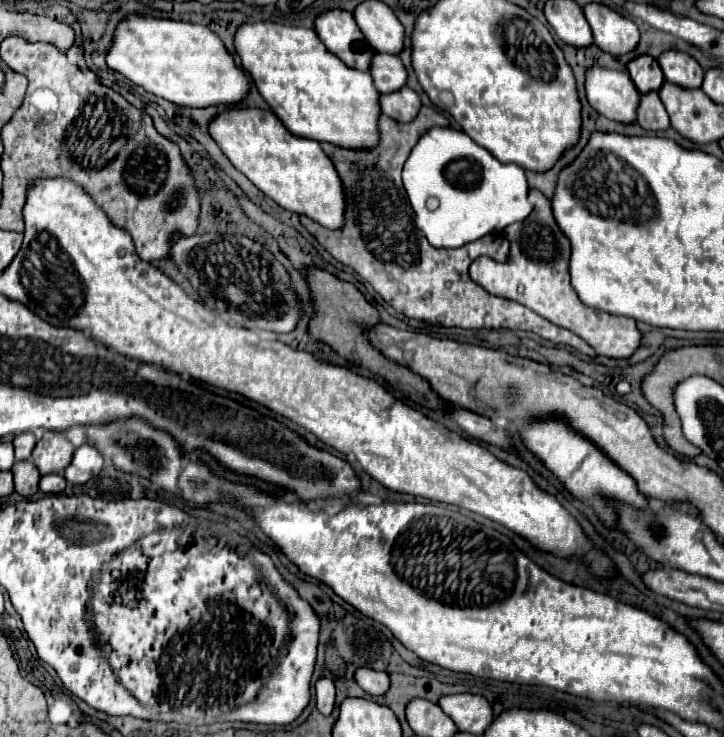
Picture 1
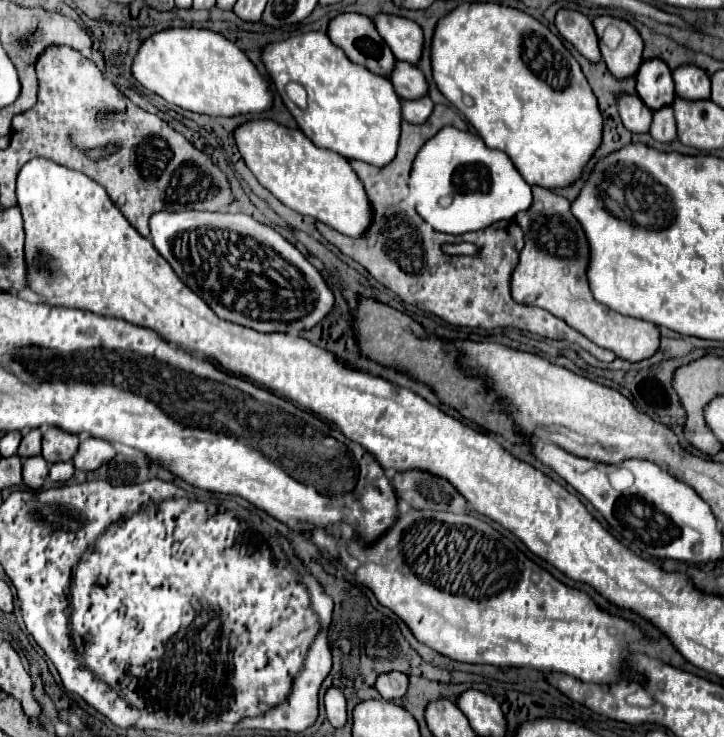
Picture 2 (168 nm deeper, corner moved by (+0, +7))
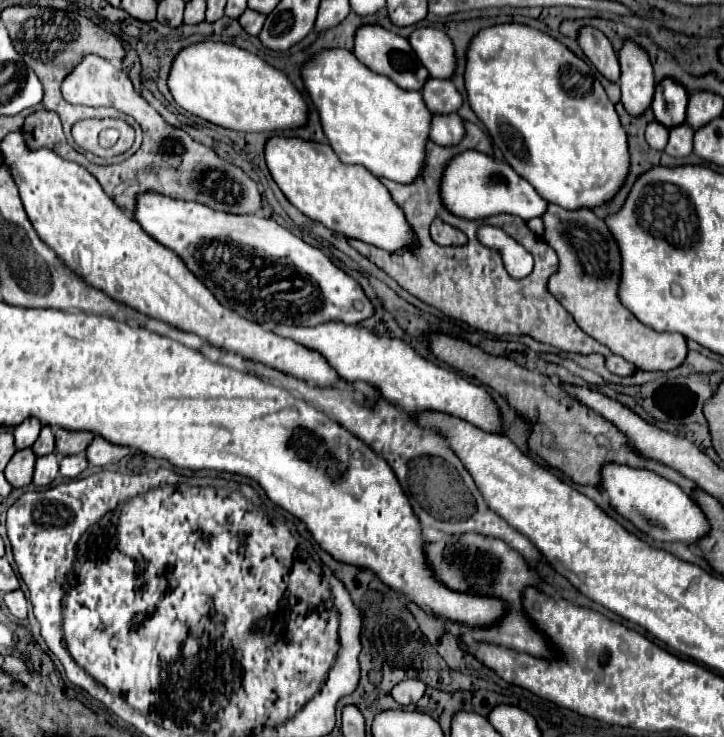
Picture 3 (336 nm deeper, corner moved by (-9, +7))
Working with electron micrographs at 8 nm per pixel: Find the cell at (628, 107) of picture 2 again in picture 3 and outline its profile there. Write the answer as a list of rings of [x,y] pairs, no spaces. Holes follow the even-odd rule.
[[[651,122],[647,126],[647,132],[645,132],[645,138],[647,138],[647,144],[655,150],[665,150],[667,146],[667,134],[669,130],[665,126],[661,126],[659,122]]]

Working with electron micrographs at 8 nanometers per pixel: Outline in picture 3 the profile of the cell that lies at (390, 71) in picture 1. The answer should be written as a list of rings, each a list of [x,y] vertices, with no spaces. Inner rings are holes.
[[[429,78],[423,88],[423,100],[433,114],[451,114],[463,106],[463,98],[449,80]]]

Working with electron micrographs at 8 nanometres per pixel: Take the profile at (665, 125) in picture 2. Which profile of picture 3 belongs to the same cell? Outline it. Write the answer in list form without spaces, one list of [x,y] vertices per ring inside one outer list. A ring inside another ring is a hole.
[[[681,124],[677,128],[669,130],[669,144],[665,152],[675,158],[683,158],[691,154],[691,142],[693,142],[693,132],[687,124]]]

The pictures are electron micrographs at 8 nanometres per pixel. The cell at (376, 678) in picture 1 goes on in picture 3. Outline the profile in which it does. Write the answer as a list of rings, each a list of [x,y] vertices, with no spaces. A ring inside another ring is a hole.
[[[405,680],[405,682],[399,682],[399,684],[391,690],[391,696],[393,696],[395,702],[401,704],[401,706],[415,704],[423,694],[425,694],[425,684],[423,684],[421,680]]]

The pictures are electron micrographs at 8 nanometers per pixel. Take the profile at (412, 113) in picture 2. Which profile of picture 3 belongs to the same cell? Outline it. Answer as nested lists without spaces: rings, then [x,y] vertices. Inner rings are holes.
[[[459,114],[449,116],[433,116],[431,122],[431,140],[439,146],[455,146],[463,140],[465,126]]]

